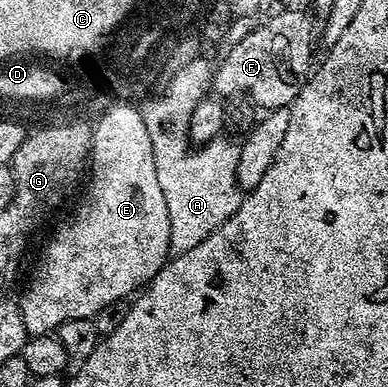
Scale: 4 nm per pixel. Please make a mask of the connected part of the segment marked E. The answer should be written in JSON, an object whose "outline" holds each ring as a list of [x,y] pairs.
{"outline":[[[115,103],[107,108],[106,112],[93,124],[91,167],[87,172],[89,189],[86,190],[81,205],[74,210],[73,217],[46,242],[45,249],[42,250],[41,257],[37,260],[37,269],[30,274],[29,285],[26,286],[25,293],[19,296],[23,326],[27,326],[30,336],[47,336],[56,333],[57,327],[63,322],[71,322],[71,318],[92,318],[99,310],[103,310],[103,306],[111,306],[111,302],[119,302],[132,297],[138,290],[146,287],[170,259],[171,218],[167,214],[167,198],[163,198],[163,190],[159,187],[159,174],[155,174],[155,154],[151,150],[151,134],[147,134],[147,126],[143,122],[140,111],[119,108]]]}

